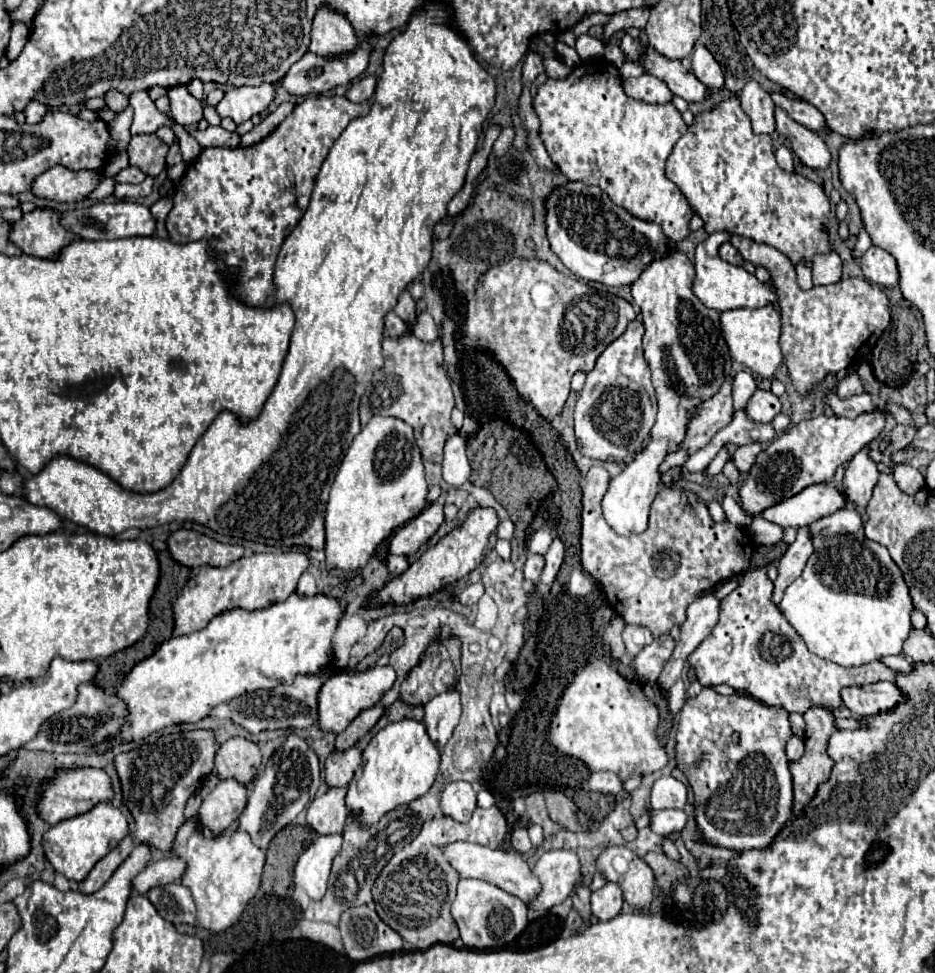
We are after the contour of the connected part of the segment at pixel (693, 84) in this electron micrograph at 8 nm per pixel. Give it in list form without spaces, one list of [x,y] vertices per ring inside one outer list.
[[[628,33],[620,41],[620,49],[628,61],[642,65],[644,73],[662,79],[674,95],[678,95],[686,101],[706,99],[708,89],[690,71],[686,71],[686,67],[678,59],[668,59],[668,57],[656,53],[652,47],[642,47]]]

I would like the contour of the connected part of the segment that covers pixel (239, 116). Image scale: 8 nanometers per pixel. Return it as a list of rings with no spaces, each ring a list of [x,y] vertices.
[[[262,83],[258,87],[236,87],[224,95],[224,99],[216,105],[216,111],[220,117],[230,117],[234,123],[242,123],[264,113],[272,103],[274,93],[272,83]]]

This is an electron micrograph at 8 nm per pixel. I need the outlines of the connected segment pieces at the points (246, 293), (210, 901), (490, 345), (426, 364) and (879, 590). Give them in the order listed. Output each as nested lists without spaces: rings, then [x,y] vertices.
[[[314,95],[314,97],[306,97],[300,105],[294,107],[294,111],[260,143],[256,145],[250,145],[250,147],[236,147],[236,149],[230,149],[230,147],[208,147],[208,149],[202,149],[200,157],[196,159],[196,163],[190,163],[188,165],[188,171],[186,175],[178,181],[176,185],[176,195],[174,195],[174,207],[172,211],[168,213],[168,221],[166,221],[166,229],[170,233],[170,241],[174,243],[190,243],[190,241],[198,241],[198,239],[206,239],[212,249],[228,263],[228,265],[234,265],[234,267],[240,267],[240,275],[238,275],[238,281],[234,285],[234,295],[240,297],[244,303],[252,305],[252,307],[262,307],[266,305],[266,301],[270,301],[274,297],[274,265],[276,265],[276,257],[278,257],[278,251],[284,243],[284,239],[288,237],[288,233],[296,227],[296,223],[302,219],[306,207],[308,207],[308,201],[310,201],[310,193],[314,189],[314,183],[316,183],[316,175],[320,171],[320,165],[322,161],[326,159],[330,147],[334,145],[334,141],[340,137],[340,133],[346,129],[346,125],[356,119],[356,117],[362,117],[367,115],[370,109],[370,103],[352,103],[348,101],[346,97],[324,97],[324,95]]]
[[[196,817],[188,819],[180,827],[172,849],[188,863],[188,869],[182,877],[182,885],[186,885],[194,895],[198,907],[198,925],[214,933],[230,929],[240,919],[248,901],[258,893],[266,861],[264,851],[260,851],[250,841],[248,833],[234,829],[226,829],[216,837],[204,837],[200,835]]]
[[[510,259],[506,265],[490,267],[476,283],[474,297],[468,303],[466,321],[460,327],[460,335],[456,341],[458,351],[490,351],[494,361],[504,367],[518,395],[530,403],[536,413],[544,419],[554,419],[562,415],[564,403],[570,395],[570,379],[574,373],[584,371],[590,373],[594,369],[596,359],[610,343],[618,339],[626,325],[636,317],[632,305],[612,293],[602,295],[594,287],[568,277],[556,271],[552,265],[540,259]]]
[[[406,333],[398,339],[384,337],[382,353],[384,367],[374,373],[372,383],[360,399],[362,427],[366,427],[374,415],[402,419],[414,429],[414,439],[422,451],[422,459],[430,463],[442,463],[444,445],[452,435],[458,433],[458,429],[450,421],[450,413],[454,409],[454,395],[444,369],[440,339],[436,339],[434,343],[424,343],[414,333]]]
[[[838,535],[820,539],[802,575],[784,591],[780,611],[814,655],[844,667],[864,665],[884,655],[900,655],[902,643],[912,629],[912,599],[900,569],[890,559],[890,553],[884,545],[874,543],[864,535]]]

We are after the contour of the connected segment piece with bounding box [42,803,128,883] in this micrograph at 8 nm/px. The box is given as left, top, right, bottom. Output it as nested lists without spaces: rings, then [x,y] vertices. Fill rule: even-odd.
[[[98,803],[88,813],[66,819],[50,827],[50,831],[44,835],[44,853],[46,859],[52,863],[56,873],[62,873],[68,879],[82,881],[92,871],[92,867],[108,855],[110,847],[118,845],[128,835],[128,821],[122,815],[120,809],[116,809],[112,803]]]

